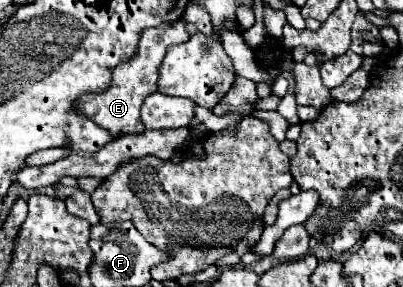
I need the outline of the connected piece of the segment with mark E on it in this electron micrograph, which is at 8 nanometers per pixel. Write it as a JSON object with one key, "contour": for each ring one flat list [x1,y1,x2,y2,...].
{"contour":[[178,21,144,29,140,33,136,53,128,61,122,61,120,65,116,65,116,69,112,69,112,83,100,93,90,93,90,91,82,93,76,101,78,111,84,117,92,119,96,125,112,131,114,137,126,135,126,133,142,133,144,125,140,123,140,105,150,93,156,91,158,67,166,55,166,49,168,45,184,43,188,37,190,35,184,31,184,23,178,23]]}

